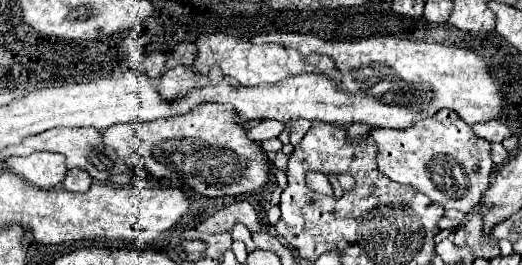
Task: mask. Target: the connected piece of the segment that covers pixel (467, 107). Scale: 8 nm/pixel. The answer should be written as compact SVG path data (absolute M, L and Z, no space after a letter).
M278 34L278 42L284 48L294 48L302 56L308 56L312 52L330 56L336 64L336 68L342 74L342 88L336 88L330 78L324 74L314 74L314 76L294 76L288 80L282 80L278 84L266 84L266 86L254 86L254 88L230 88L226 82L216 84L216 86L206 86L200 88L192 94L186 96L186 100L176 102L178 106L182 104L202 104L202 102L216 102L216 104L232 104L238 110L238 116L254 120L254 118L274 118L280 122L290 122L296 118L304 120L322 120L322 122L332 122L332 124L354 124L354 122L364 122L370 126L380 126L380 128L410 128L416 122L434 116L438 110L448 108L454 110L468 126L474 126L478 122L488 122L492 120L502 106L500 90L490 74L490 70L484 66L484 60L464 48L450 48L444 44L432 44L432 42L412 42L412 40L400 40L394 36L384 36L384 38L362 38L362 40L346 40L346 42L336 42L336 40L320 40L310 34Z

